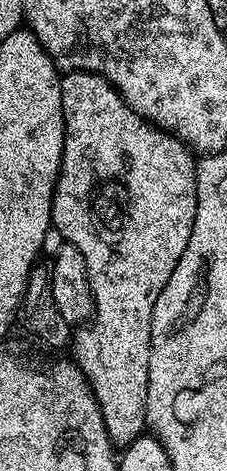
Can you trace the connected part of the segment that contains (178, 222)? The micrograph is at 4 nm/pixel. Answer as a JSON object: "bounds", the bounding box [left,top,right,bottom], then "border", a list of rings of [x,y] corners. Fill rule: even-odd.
{"bounds":[52,71,196,449],"border":[[[69,71],[61,78],[60,92],[62,93],[62,113],[64,114],[64,148],[62,149],[62,165],[60,176],[56,182],[56,192],[52,198],[52,226],[62,233],[65,243],[74,245],[82,257],[86,257],[86,269],[90,277],[90,289],[94,297],[96,310],[91,319],[87,320],[75,332],[70,344],[70,355],[81,373],[88,378],[92,386],[94,397],[102,409],[102,421],[106,421],[106,433],[111,437],[117,448],[125,449],[138,438],[145,434],[146,420],[144,414],[146,393],[148,392],[148,374],[150,373],[150,353],[152,352],[152,314],[154,301],[158,301],[158,293],[166,289],[166,281],[170,281],[170,273],[174,273],[174,265],[184,253],[186,245],[192,240],[194,217],[196,216],[196,164],[193,152],[182,140],[167,131],[152,126],[148,120],[143,119],[139,113],[130,107],[101,75],[89,71]]]}

